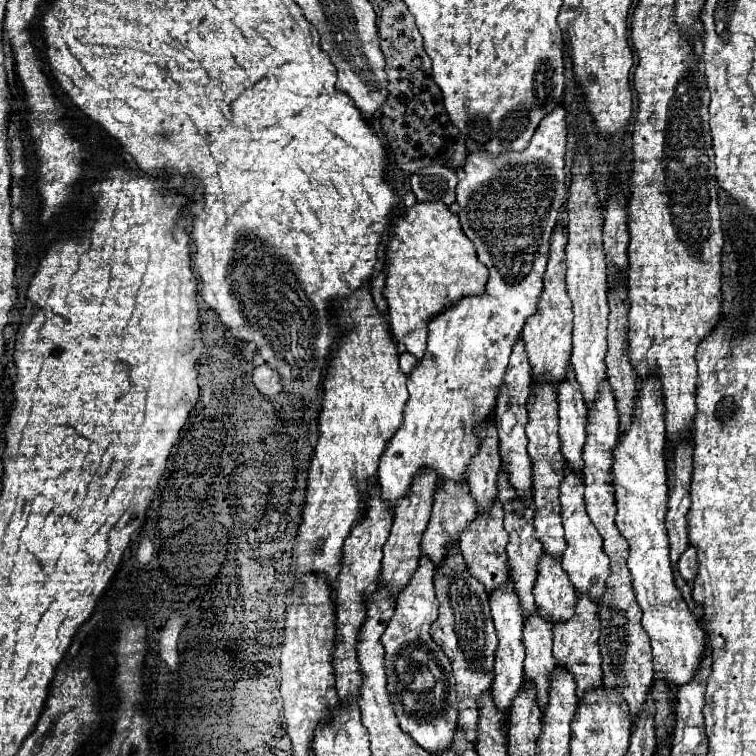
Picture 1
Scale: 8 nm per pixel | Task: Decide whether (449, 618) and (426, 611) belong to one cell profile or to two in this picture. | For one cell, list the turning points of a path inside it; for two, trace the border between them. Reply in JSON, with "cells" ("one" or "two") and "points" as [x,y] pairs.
{"cells":"two","points":[[435,568],[434,585],[439,603],[439,615],[436,621],[432,623],[430,635],[449,657],[453,673]]}

